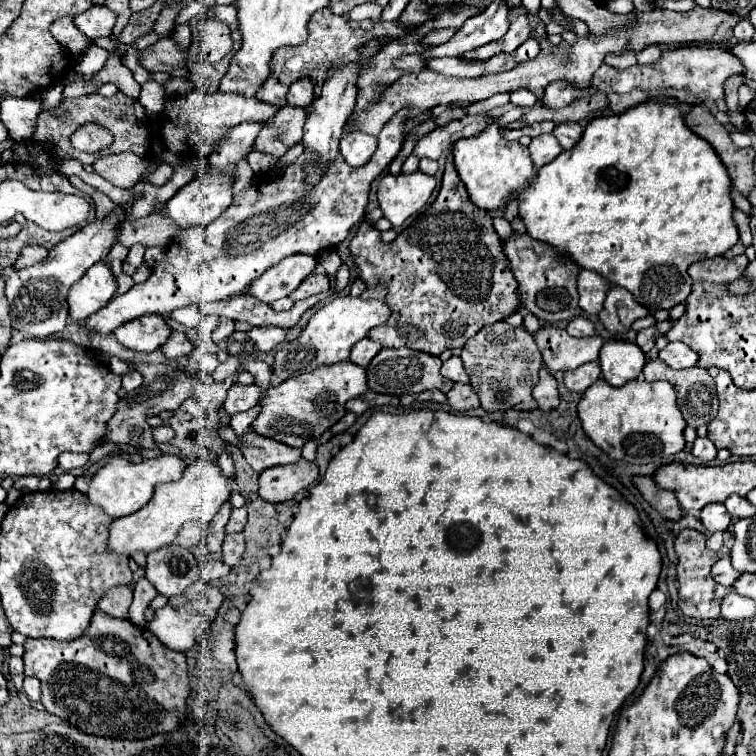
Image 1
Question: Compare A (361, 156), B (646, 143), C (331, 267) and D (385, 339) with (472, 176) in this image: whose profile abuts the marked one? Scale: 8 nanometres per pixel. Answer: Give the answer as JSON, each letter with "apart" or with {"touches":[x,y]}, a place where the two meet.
{"A":"apart","B":{"touches":[528,181]},"C":"apart","D":{"touches":[465,187]}}

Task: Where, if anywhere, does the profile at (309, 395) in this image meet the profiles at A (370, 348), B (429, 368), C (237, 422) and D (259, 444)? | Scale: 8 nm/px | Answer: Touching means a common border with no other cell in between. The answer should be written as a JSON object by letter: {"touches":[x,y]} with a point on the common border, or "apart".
{"A":{"touches":[357,364]},"B":{"touches":[366,379]},"C":{"touches":[257,416]},"D":{"touches":[275,439]}}

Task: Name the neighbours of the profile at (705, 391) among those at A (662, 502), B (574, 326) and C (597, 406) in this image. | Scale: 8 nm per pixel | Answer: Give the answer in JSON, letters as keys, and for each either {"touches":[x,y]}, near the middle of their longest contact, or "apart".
{"A":"apart","B":"apart","C":{"touches":[675,395]}}

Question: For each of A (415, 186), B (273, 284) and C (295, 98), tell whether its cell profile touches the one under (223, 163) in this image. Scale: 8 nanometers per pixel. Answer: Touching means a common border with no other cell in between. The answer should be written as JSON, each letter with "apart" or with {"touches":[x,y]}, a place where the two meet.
{"A":"apart","B":"apart","C":"apart"}

